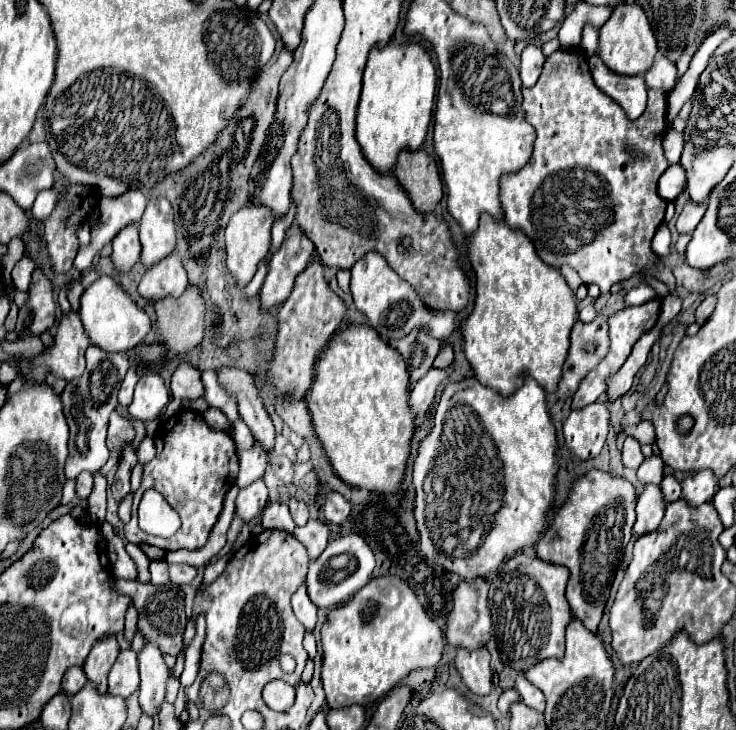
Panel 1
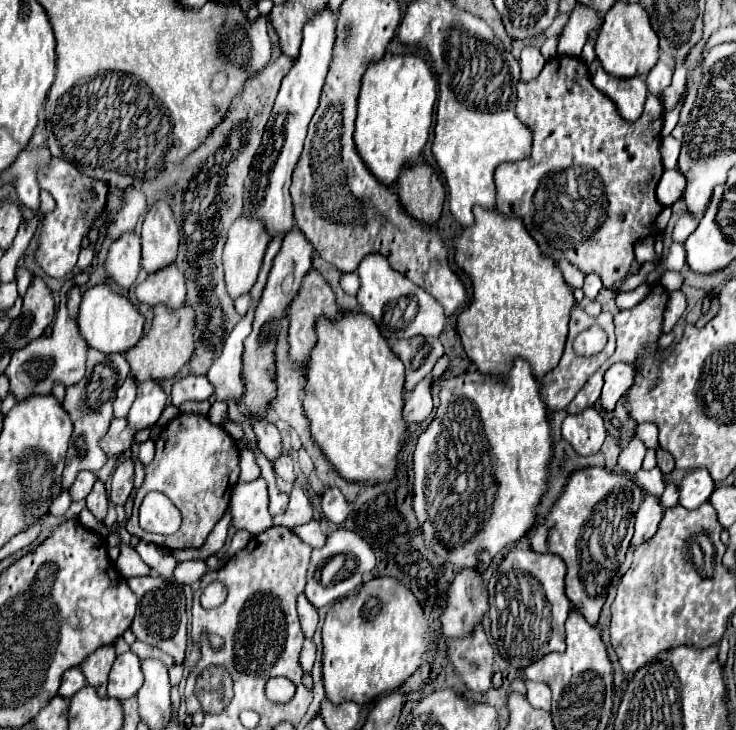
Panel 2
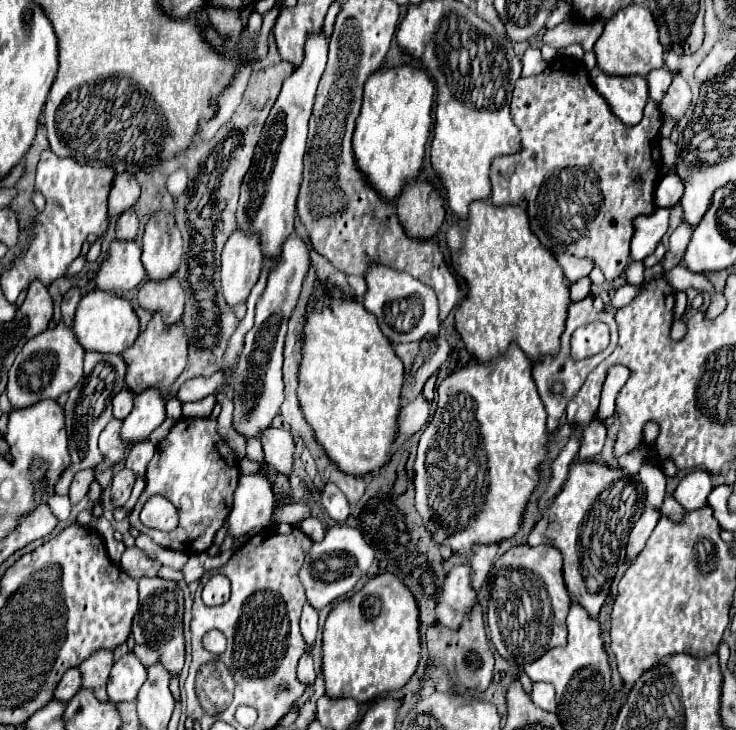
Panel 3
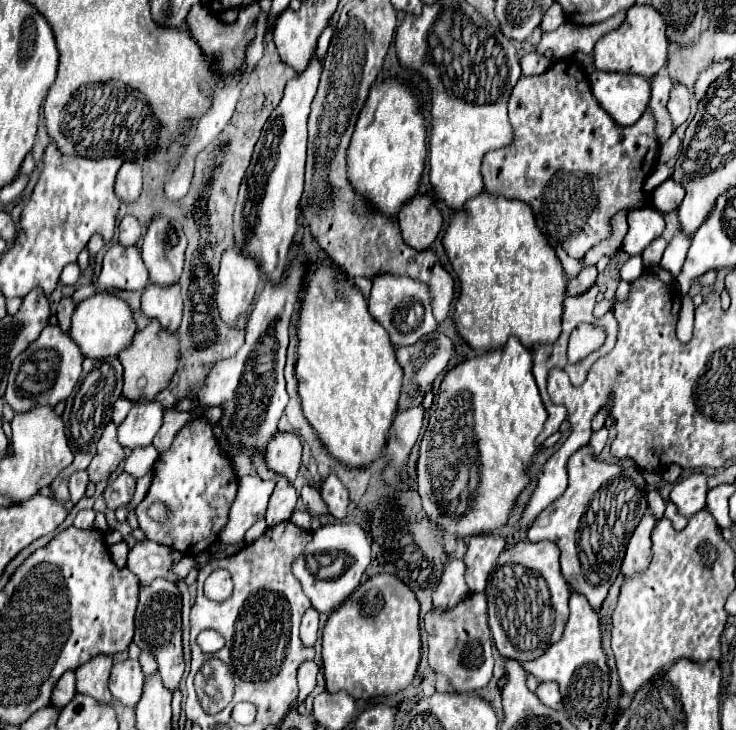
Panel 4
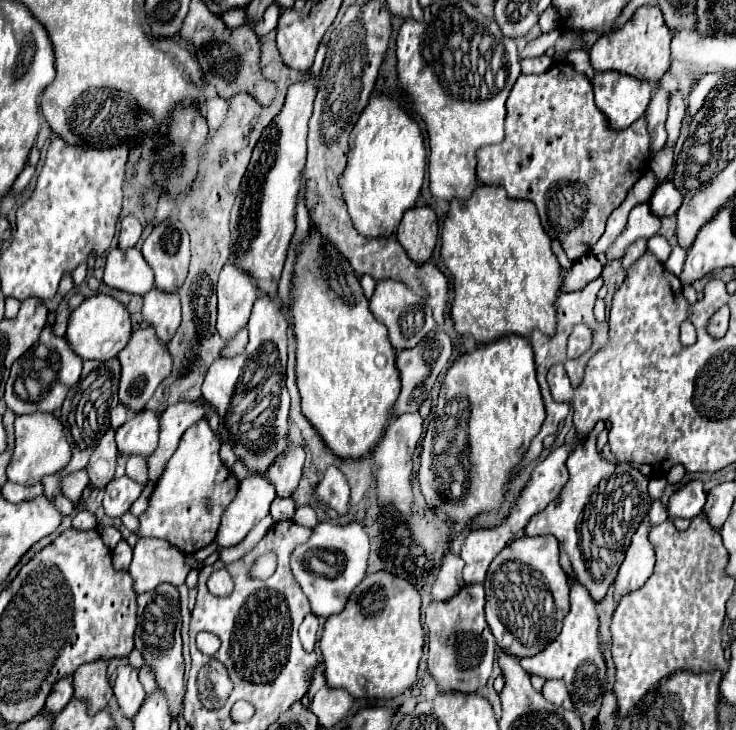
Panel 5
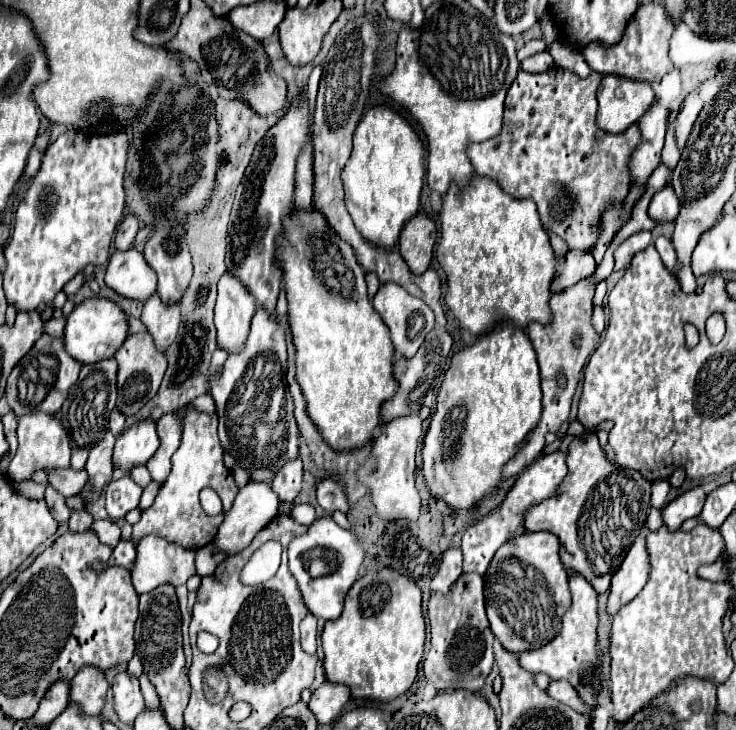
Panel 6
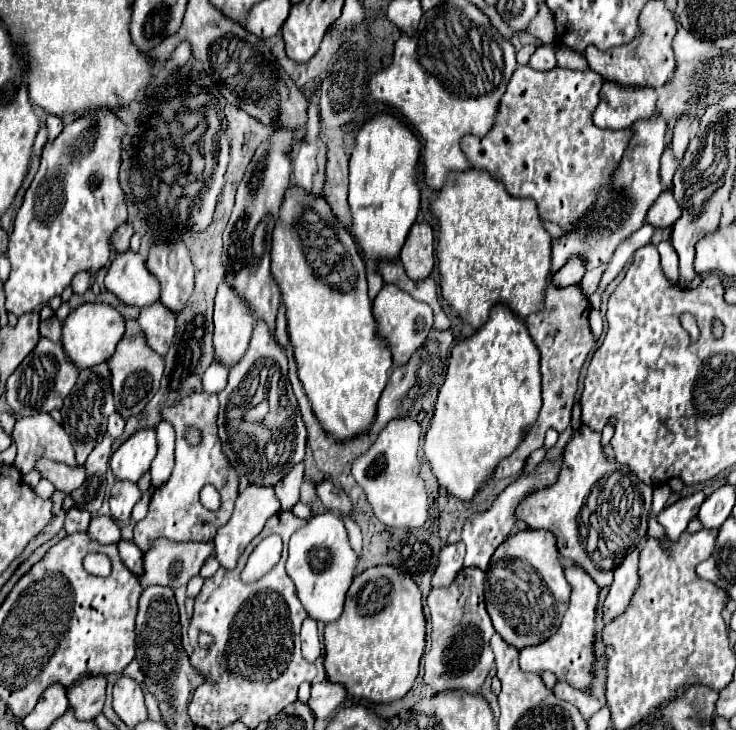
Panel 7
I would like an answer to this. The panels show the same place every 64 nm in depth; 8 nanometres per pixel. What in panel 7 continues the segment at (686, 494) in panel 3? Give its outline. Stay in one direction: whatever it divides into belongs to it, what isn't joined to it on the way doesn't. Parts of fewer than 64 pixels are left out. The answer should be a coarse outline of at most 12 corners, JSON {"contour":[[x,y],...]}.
{"contour":[[704,492],[664,508],[656,520],[672,542],[696,518]]}

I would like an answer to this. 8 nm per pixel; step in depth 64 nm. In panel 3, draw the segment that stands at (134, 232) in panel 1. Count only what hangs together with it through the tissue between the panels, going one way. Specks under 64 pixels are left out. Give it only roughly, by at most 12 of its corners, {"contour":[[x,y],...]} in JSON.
{"contour":[[112,242],[98,290],[134,290],[146,278],[140,246]]}

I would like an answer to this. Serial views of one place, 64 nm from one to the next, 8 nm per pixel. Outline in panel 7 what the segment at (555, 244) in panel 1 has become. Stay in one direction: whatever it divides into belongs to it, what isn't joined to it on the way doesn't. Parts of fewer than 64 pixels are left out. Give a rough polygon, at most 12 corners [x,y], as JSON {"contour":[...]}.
{"contour":[[518,66],[474,168],[568,230],[628,132],[592,70]]}

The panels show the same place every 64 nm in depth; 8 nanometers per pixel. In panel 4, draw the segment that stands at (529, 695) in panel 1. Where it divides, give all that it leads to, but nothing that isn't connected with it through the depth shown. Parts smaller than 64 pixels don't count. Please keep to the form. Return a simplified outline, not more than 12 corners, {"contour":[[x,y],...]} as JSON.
{"contour":[[542,682],[536,690],[550,708],[564,710],[556,682]]}

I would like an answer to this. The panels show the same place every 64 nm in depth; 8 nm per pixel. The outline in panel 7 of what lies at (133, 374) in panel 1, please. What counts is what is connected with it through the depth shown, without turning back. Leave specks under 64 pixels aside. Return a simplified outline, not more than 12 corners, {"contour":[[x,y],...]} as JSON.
{"contour":[[118,412],[108,418],[108,434],[112,440],[122,436],[124,418]]}

